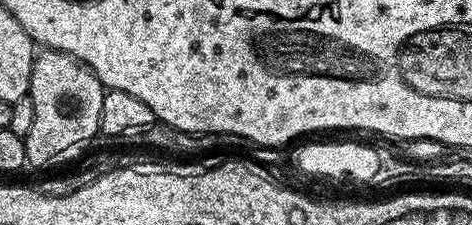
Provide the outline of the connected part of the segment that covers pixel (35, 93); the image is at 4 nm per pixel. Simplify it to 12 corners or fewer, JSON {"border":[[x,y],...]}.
{"border":[[56,49],[33,60],[24,159],[95,142],[105,87]]}

